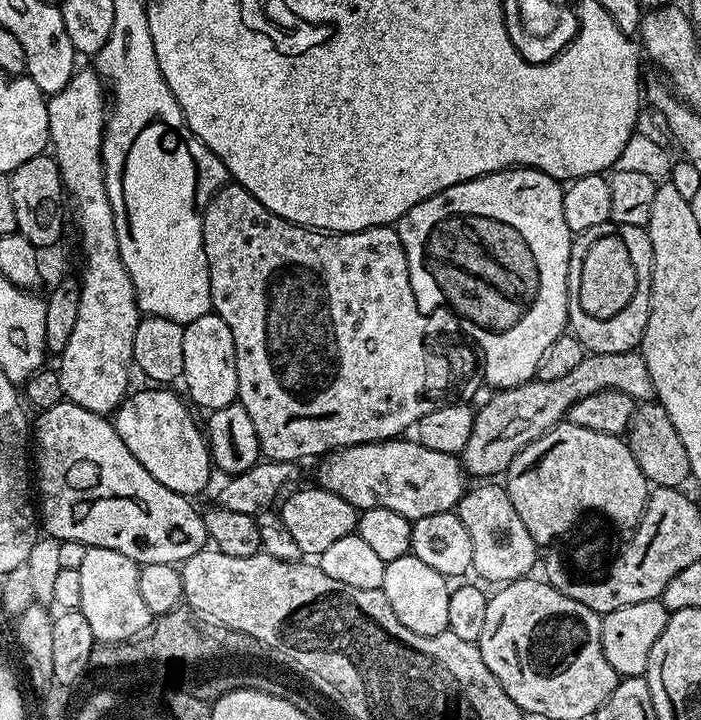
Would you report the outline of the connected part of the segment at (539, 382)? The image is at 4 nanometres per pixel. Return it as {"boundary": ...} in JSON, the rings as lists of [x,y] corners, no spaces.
{"boundary":[[[633,350],[622,354],[586,354],[574,370],[553,375],[551,378],[533,378],[517,388],[502,388],[493,391],[487,406],[475,409],[474,426],[470,430],[470,439],[467,440],[462,453],[462,467],[469,477],[496,478],[499,474],[507,473],[510,462],[530,442],[534,442],[542,434],[546,434],[555,424],[561,423],[567,417],[570,406],[574,402],[582,402],[582,398],[590,398],[590,394],[598,394],[602,390],[618,390],[626,394],[633,402],[648,402],[656,395],[654,382],[650,382],[650,370],[646,370],[646,362],[641,358],[639,351]]]}

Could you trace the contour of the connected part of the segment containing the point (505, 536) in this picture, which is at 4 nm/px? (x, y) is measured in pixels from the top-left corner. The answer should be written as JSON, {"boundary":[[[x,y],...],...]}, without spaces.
{"boundary":[[[480,482],[477,488],[469,487],[454,511],[462,526],[466,526],[466,534],[470,534],[471,571],[477,572],[481,581],[493,580],[493,585],[503,586],[525,579],[535,564],[537,567],[538,546],[534,538],[530,538],[530,530],[526,530],[522,518],[518,518],[518,510],[514,510],[514,502],[510,502],[507,487],[496,483],[500,482]]]}

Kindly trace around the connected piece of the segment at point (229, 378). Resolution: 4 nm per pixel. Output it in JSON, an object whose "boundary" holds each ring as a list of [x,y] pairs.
{"boundary":[[[209,314],[202,318],[194,318],[194,322],[184,325],[182,338],[182,354],[184,355],[184,375],[182,384],[188,387],[187,399],[193,405],[211,410],[237,403],[238,366],[234,350],[234,334],[230,334],[230,326],[222,322],[222,318]]]}

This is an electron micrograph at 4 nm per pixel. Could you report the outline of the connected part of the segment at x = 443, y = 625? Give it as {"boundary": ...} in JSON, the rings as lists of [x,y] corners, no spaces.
{"boundary":[[[409,554],[387,561],[384,566],[382,591],[405,633],[413,632],[421,638],[431,638],[448,631],[446,613],[450,602],[449,581],[442,574],[438,574],[438,570],[430,570],[430,566],[422,562],[422,558]]]}

